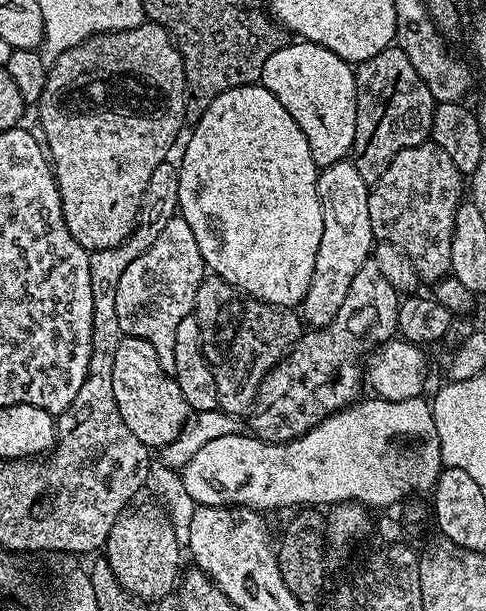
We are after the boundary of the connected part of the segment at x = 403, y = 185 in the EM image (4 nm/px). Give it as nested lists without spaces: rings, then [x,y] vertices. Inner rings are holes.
[[[433,143],[400,151],[400,155],[396,155],[396,159],[388,163],[388,171],[384,171],[384,175],[380,175],[378,182],[371,188],[368,215],[372,215],[372,231],[375,238],[400,247],[400,251],[404,251],[404,255],[412,259],[423,282],[435,283],[450,273],[452,231],[456,223],[456,211],[464,200],[462,189],[464,193],[463,173],[458,170],[456,163],[452,163],[452,159],[448,159],[446,152],[440,151],[440,147]]]

